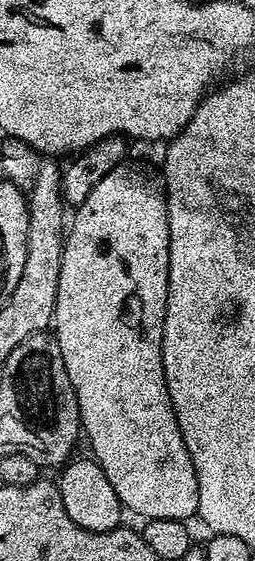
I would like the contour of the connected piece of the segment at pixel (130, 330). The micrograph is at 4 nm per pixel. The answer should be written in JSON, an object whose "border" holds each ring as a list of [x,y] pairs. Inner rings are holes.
{"border":[[[126,161],[115,165],[95,189],[72,212],[71,222],[64,236],[63,261],[59,269],[59,289],[57,304],[53,314],[52,326],[57,327],[55,338],[59,345],[59,353],[63,353],[63,365],[67,365],[67,377],[71,377],[71,385],[75,389],[75,397],[81,414],[81,429],[84,438],[89,438],[92,458],[107,473],[107,481],[111,481],[111,489],[119,497],[122,508],[126,512],[134,511],[147,519],[179,519],[189,521],[197,515],[199,505],[199,481],[195,477],[195,465],[191,465],[191,453],[187,453],[187,445],[183,441],[183,433],[179,433],[177,418],[171,405],[171,397],[167,393],[167,381],[163,369],[161,346],[163,345],[163,325],[167,313],[167,289],[169,288],[169,226],[167,225],[167,197],[165,181],[149,167],[141,163]]]}

